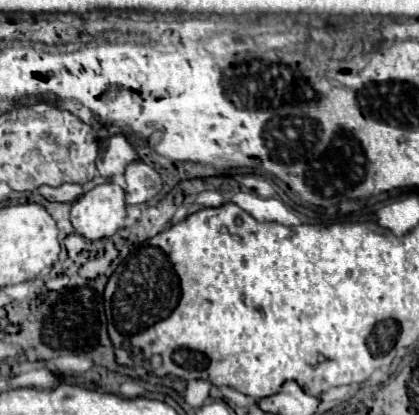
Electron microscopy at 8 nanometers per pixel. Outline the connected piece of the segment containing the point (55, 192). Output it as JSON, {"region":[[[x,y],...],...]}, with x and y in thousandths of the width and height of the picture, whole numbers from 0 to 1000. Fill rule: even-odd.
{"region":[[[143,446],[143,451],[95,451],[95,465],[115,480],[115,484],[143,484],[143,489],[172,489],[196,470],[196,446]]]}

